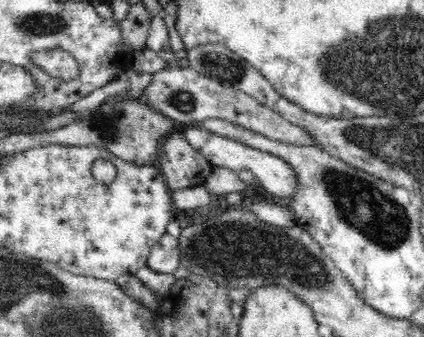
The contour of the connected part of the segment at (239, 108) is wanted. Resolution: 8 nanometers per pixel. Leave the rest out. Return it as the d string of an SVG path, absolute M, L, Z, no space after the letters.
M183 64L171 66L169 69L153 74L151 84L139 99L155 107L164 116L184 125L197 124L209 118L221 118L285 144L301 146L317 144L317 141L305 129L285 121L277 112L262 106L253 96L239 89L225 87Z

